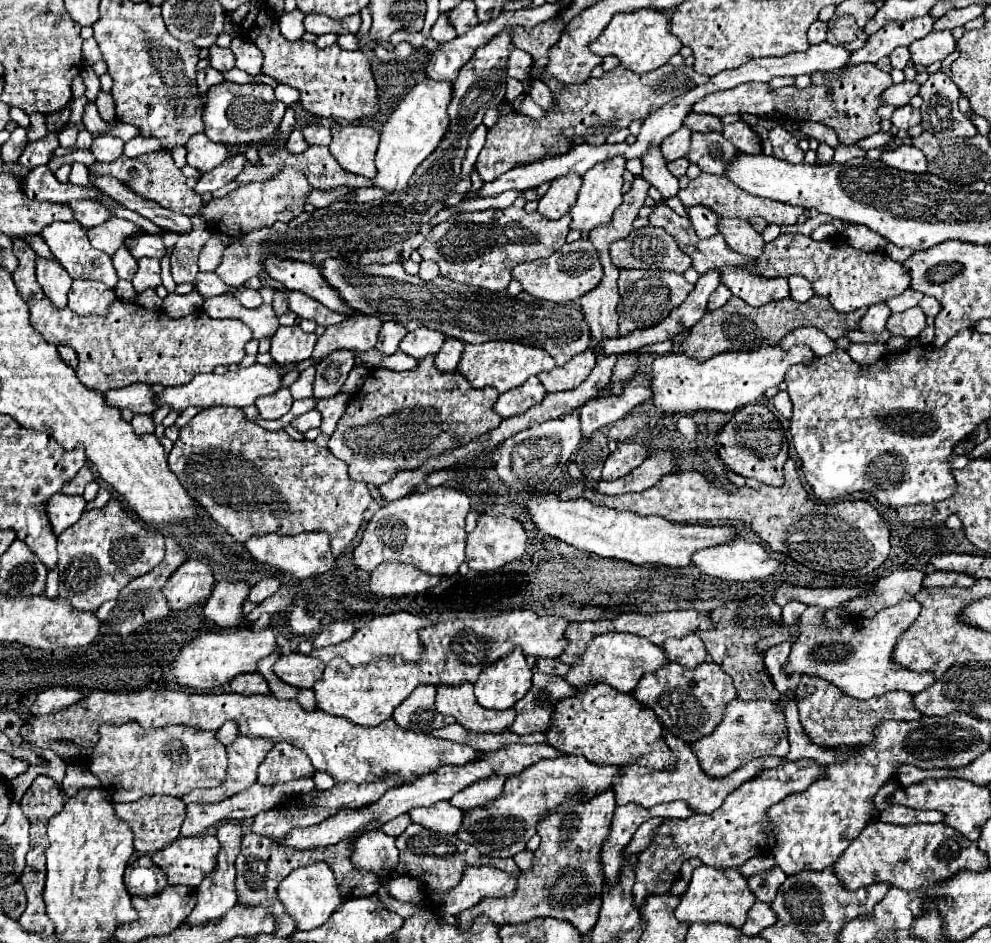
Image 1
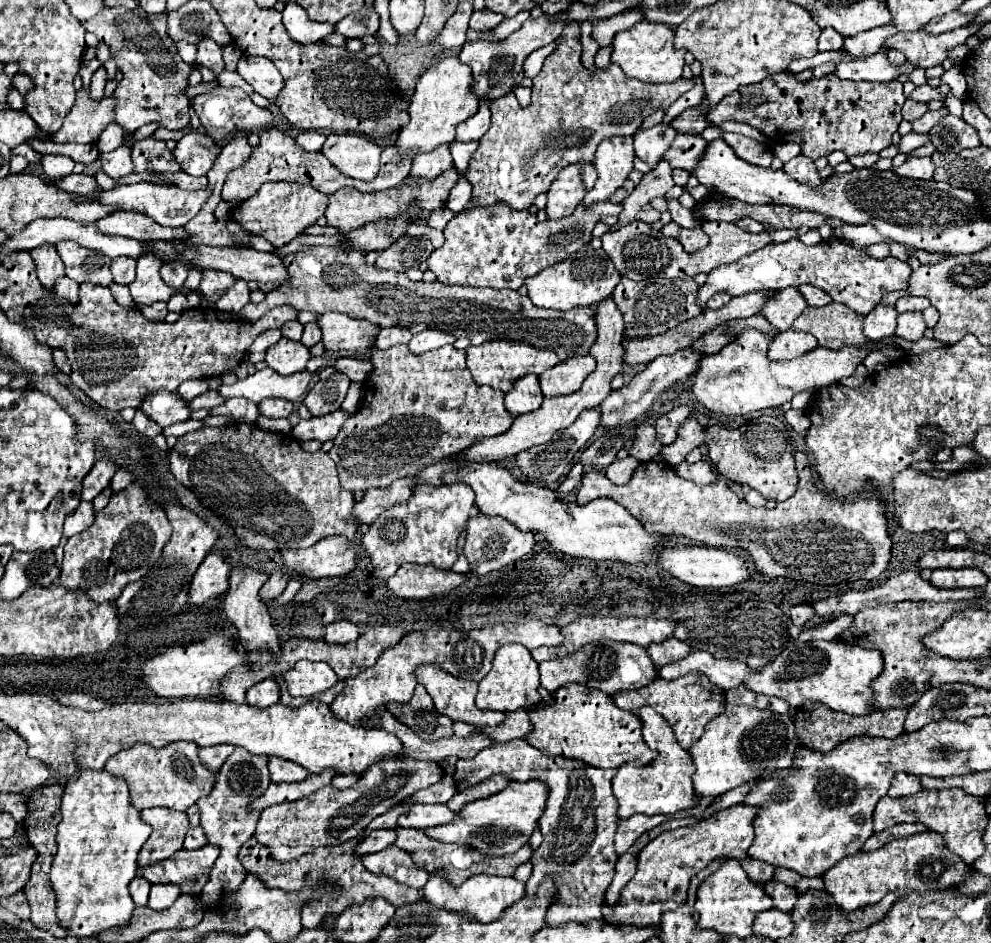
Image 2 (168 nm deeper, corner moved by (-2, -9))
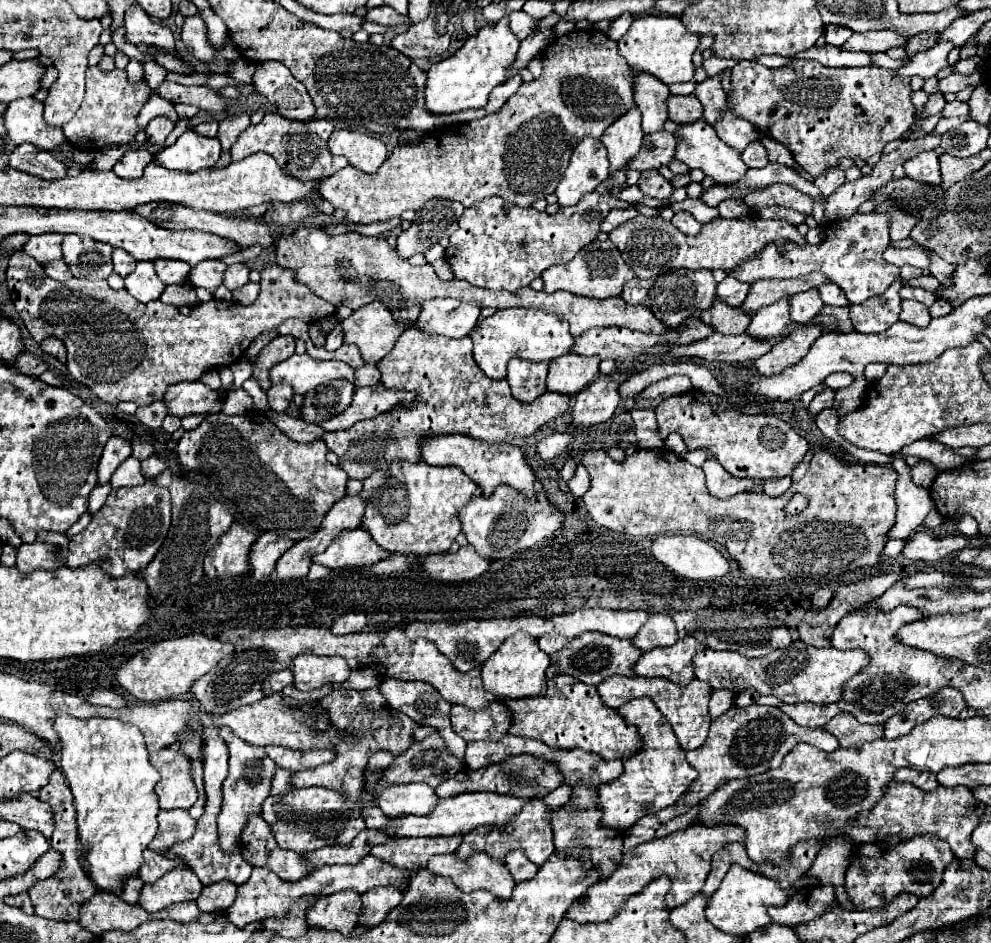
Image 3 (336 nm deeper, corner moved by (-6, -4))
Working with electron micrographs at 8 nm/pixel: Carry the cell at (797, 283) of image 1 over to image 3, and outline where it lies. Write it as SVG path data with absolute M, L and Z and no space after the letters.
M824 284L824 286L818 286L820 290L820 296L822 296L822 302L828 304L828 306L848 306L848 298L844 294L842 288L838 288L836 284Z

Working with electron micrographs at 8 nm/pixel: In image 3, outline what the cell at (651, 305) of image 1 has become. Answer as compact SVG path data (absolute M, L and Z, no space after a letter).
M670 270L668 274L656 276L652 280L640 280L632 278L632 282L626 282L622 298L628 304L644 304L648 306L662 322L668 326L678 326L682 320L694 316L698 310L706 310L712 306L716 296L716 280L710 270Z

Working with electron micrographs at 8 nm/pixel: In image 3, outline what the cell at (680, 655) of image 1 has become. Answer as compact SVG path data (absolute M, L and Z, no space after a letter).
M650 614L648 622L638 630L638 634L630 640L634 646L638 646L642 652L668 646L678 640L674 622L670 614Z

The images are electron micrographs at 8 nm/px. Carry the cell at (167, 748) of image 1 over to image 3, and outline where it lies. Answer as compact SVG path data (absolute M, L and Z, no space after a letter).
M168 746L150 754L152 766L160 772L162 780L156 784L156 794L162 810L194 806L198 792L192 782L192 770L188 758L178 752L178 746Z

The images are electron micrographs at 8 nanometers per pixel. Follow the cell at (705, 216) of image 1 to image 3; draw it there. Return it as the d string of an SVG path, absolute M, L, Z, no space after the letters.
M642 170L640 180L636 184L644 194L652 196L652 198L670 198L670 194L674 192L672 184L658 172L658 170Z

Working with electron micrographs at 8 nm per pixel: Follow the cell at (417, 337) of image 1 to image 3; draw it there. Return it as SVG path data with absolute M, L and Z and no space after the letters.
M432 298L422 304L418 318L420 330L448 338L462 338L478 322L482 306L476 302L460 302L454 298Z

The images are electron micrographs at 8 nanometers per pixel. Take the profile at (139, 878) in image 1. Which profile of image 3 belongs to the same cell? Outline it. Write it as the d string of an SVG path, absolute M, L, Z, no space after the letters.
M138 876L128 878L128 880L124 882L124 886L122 886L120 898L124 898L124 902L128 902L128 904L136 904L136 898L140 896L140 886L142 886L142 884L144 884L144 882L140 882Z

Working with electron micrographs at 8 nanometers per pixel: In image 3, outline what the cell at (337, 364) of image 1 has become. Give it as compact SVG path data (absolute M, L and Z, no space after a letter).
M342 382L340 388L318 386L316 390L304 394L304 402L300 406L300 418L312 424L334 418L346 406L350 406L352 396L354 396L354 386L350 382Z

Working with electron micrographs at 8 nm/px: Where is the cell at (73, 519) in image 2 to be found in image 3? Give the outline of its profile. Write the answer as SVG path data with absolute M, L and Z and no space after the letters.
M102 484L102 486L96 486L96 488L92 490L90 500L88 500L88 510L90 510L90 514L96 514L96 512L102 508L102 504L106 502L106 496L110 494L110 490L112 490L110 484Z

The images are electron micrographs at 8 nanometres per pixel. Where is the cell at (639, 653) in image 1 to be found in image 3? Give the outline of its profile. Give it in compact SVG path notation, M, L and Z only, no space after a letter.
M582 632L578 634L574 640L570 640L562 650L554 652L550 658L550 668L548 668L548 678L558 676L558 674L568 674L578 678L584 684L600 684L604 678L620 674L620 676L634 676L634 664L638 662L638 658L642 656L642 652L632 646L630 640L622 640L622 638L612 638L608 634L602 632Z

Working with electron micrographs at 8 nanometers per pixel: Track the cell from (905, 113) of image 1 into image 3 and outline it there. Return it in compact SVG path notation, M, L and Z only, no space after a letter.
M954 100L954 102L948 102L946 108L942 110L942 114L948 118L948 116L966 116L970 114L970 106L968 102L960 102L960 100Z

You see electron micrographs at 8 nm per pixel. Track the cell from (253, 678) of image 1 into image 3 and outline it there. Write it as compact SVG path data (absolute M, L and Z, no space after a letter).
M286 668L286 670L274 672L272 676L268 676L266 682L262 684L262 688L264 688L264 692L270 696L270 694L274 694L274 692L280 692L284 686L288 686L288 684L292 684L292 682L294 682L294 674L292 674L290 668Z

